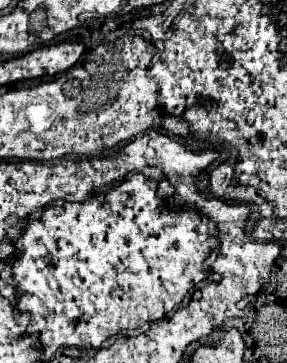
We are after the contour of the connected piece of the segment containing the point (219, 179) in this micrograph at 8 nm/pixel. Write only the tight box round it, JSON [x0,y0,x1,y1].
[209,162,231,198]

